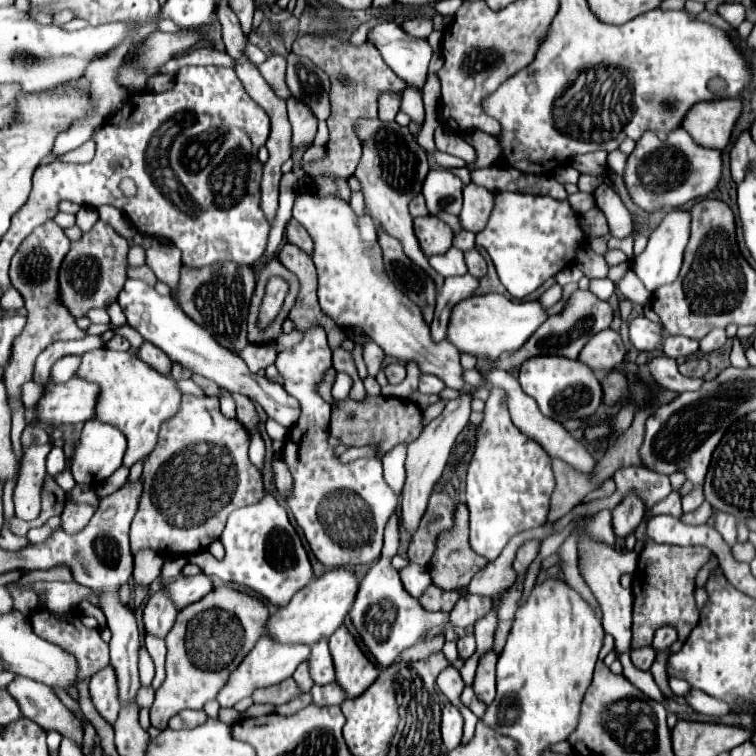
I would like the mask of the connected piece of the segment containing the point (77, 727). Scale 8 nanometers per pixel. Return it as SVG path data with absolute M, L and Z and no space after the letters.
M15 677L7 687L9 695L17 699L21 713L41 725L45 731L57 731L83 747L83 723L75 717L53 693L51 687L27 677Z

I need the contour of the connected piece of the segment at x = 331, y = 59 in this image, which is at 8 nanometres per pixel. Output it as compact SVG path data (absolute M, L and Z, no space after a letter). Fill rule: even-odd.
M303 35L293 43L293 53L301 57L309 57L315 65L319 65L331 77L331 115L327 119L329 141L325 145L325 157L321 161L313 161L305 165L305 171L313 177L331 175L331 177L351 177L359 157L361 157L361 141L353 131L353 123L359 117L377 117L377 93L379 91L401 91L405 83L393 75L391 67L381 59L381 53L371 41L355 47L347 39L337 35ZM343 73L351 79L351 83L341 83L337 75Z

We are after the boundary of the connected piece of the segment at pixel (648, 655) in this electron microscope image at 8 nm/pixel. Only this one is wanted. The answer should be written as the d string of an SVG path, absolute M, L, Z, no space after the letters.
M641 647L641 649L631 651L631 661L641 671L647 671L651 667L653 659L655 659L655 651L651 647Z

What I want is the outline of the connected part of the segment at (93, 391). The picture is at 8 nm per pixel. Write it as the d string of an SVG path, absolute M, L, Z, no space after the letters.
M69 379L45 391L37 401L37 421L45 427L77 425L93 419L99 387L83 379Z

